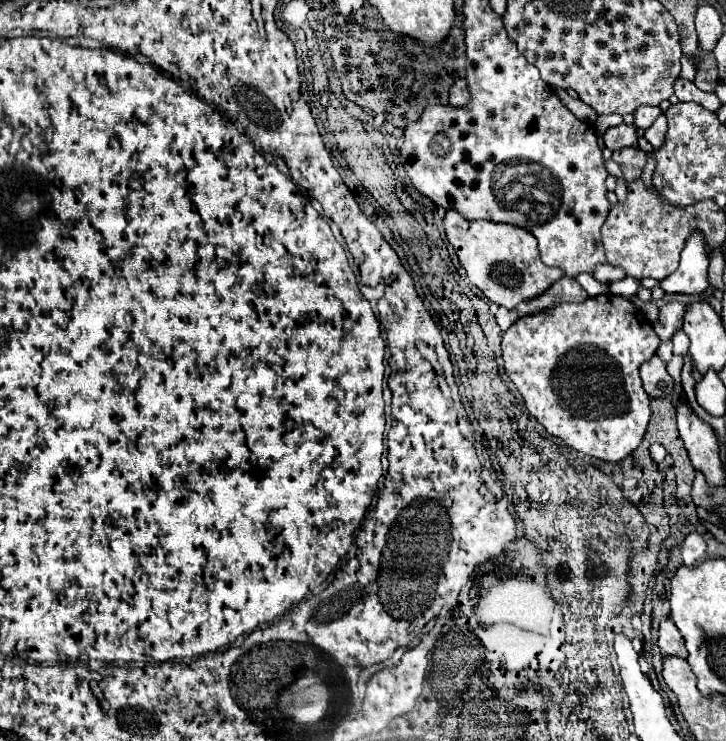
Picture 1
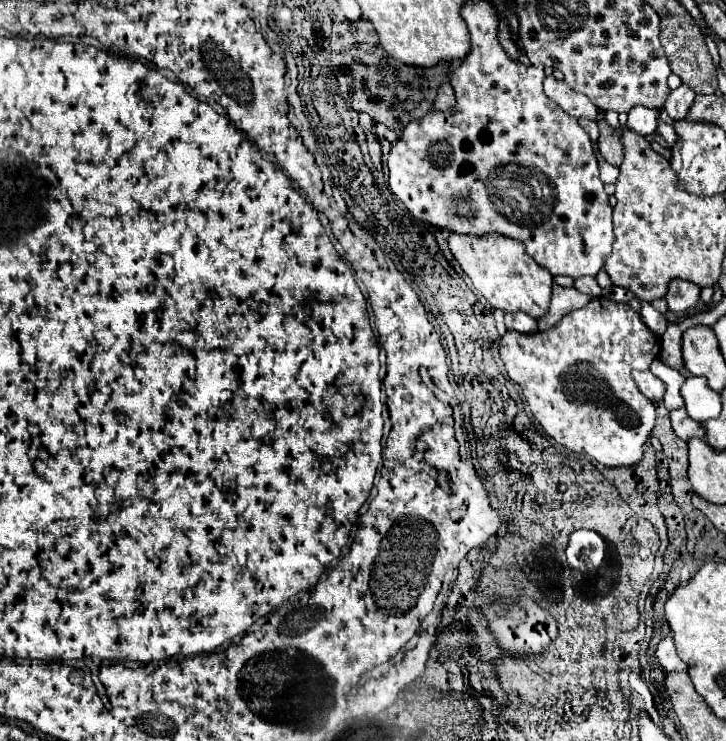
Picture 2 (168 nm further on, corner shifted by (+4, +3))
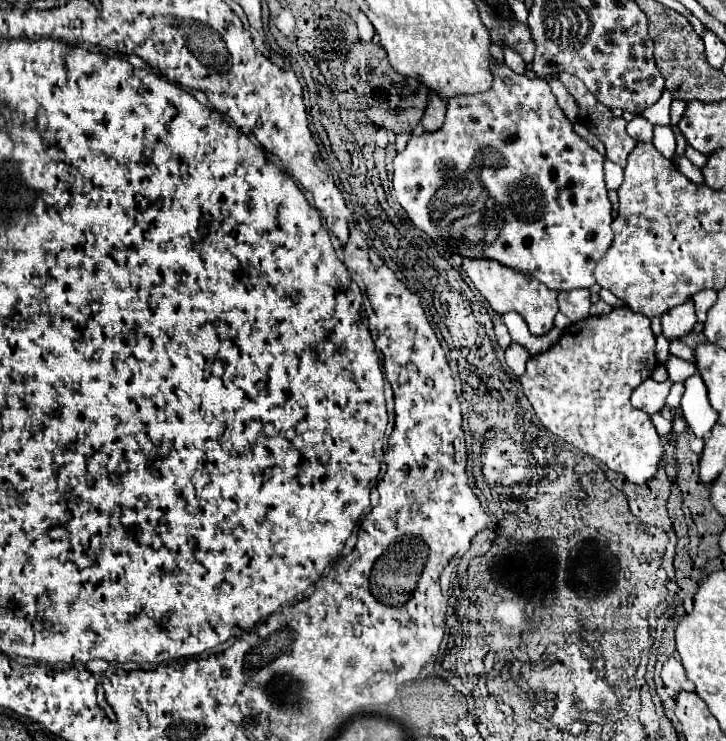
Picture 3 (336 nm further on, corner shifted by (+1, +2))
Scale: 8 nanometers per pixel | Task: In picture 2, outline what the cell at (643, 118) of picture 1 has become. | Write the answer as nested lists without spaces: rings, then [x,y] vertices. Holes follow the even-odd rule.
[[[637,105],[629,111],[627,127],[639,135],[653,135],[653,131],[657,127],[657,115],[659,115],[659,111]]]

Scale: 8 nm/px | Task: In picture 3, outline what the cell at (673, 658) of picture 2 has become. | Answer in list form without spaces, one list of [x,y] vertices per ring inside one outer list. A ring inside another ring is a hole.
[[[668,658],[668,662],[662,666],[662,680],[664,686],[678,696],[680,692],[694,692],[694,684],[686,678],[686,672],[682,670],[682,664],[678,658]]]

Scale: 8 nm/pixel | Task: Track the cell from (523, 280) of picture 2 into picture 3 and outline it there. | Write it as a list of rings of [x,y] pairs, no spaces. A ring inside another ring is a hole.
[[[462,260],[462,268],[472,280],[472,284],[476,286],[476,290],[488,300],[494,312],[498,314],[518,312],[526,320],[534,336],[544,336],[550,332],[550,328],[554,326],[554,316],[558,314],[558,302],[556,302],[558,294],[556,292],[550,292],[542,282],[530,280],[522,276],[520,272],[514,274],[510,272],[510,268],[502,268],[502,264],[494,260]]]

